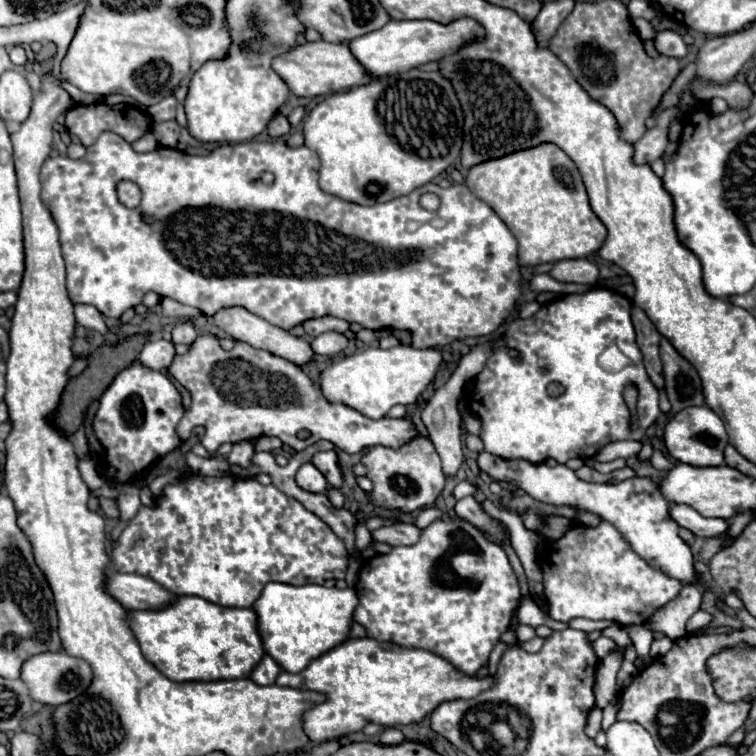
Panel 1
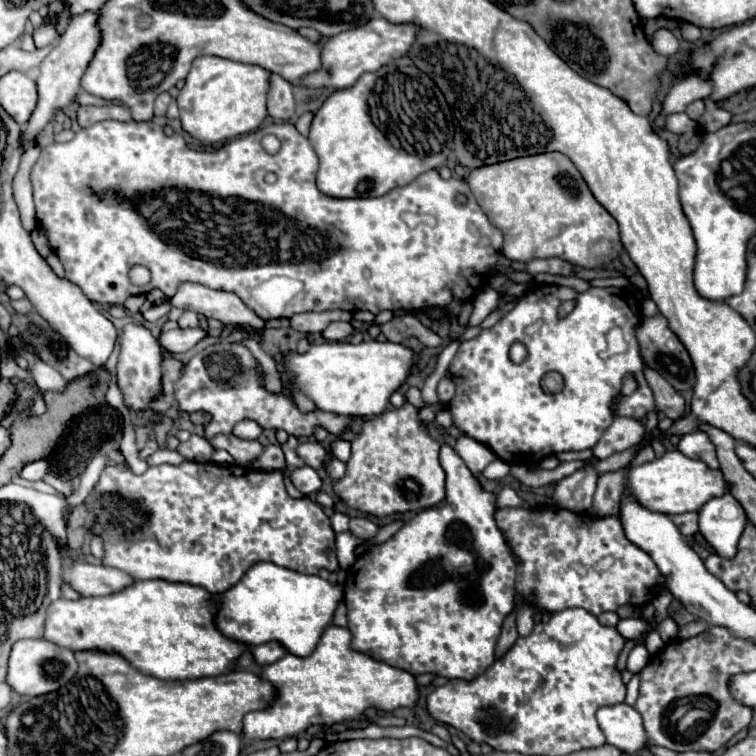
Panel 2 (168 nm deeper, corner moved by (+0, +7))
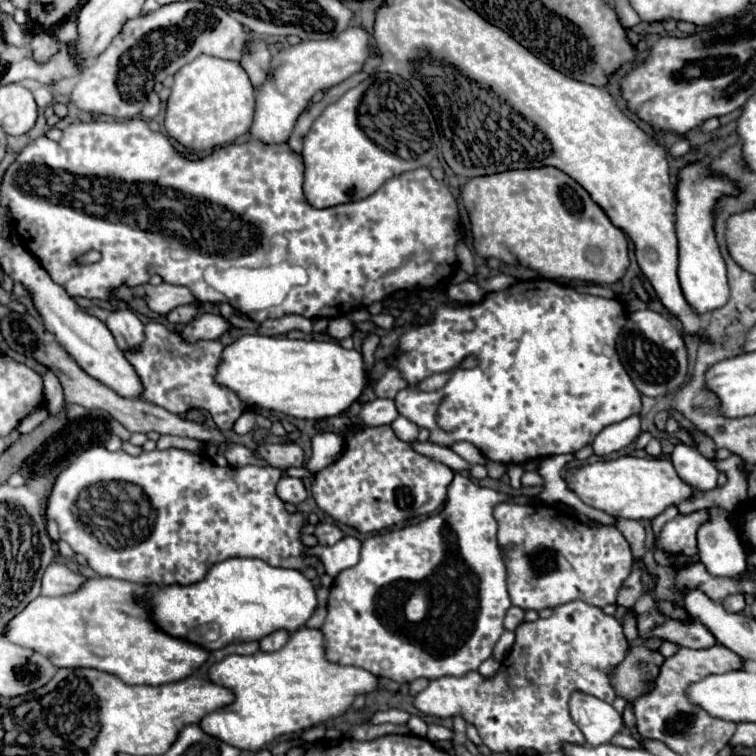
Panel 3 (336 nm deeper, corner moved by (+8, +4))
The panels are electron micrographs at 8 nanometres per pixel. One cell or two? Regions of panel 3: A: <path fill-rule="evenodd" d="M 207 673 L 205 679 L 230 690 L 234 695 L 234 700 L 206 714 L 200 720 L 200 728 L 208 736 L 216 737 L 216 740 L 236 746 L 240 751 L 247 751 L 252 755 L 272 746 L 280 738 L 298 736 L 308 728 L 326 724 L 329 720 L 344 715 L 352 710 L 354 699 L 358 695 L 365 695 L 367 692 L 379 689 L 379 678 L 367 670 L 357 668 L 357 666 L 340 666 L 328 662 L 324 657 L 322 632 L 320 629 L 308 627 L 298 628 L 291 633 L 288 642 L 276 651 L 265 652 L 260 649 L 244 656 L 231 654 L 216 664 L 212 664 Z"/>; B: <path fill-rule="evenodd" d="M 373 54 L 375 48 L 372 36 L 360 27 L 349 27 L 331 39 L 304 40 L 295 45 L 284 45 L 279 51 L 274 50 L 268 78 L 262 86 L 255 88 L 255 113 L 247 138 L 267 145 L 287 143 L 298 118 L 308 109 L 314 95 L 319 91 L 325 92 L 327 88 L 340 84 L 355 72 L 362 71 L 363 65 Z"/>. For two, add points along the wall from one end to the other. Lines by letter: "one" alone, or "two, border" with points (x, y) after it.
A: one
B: one

